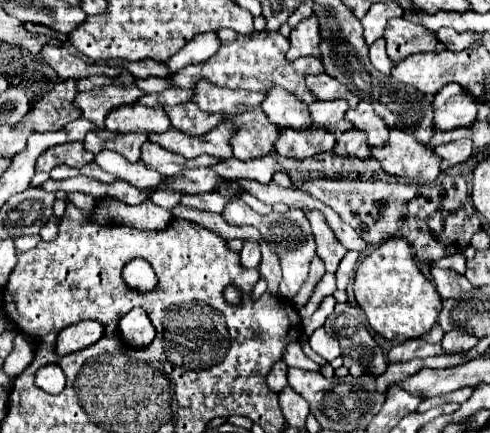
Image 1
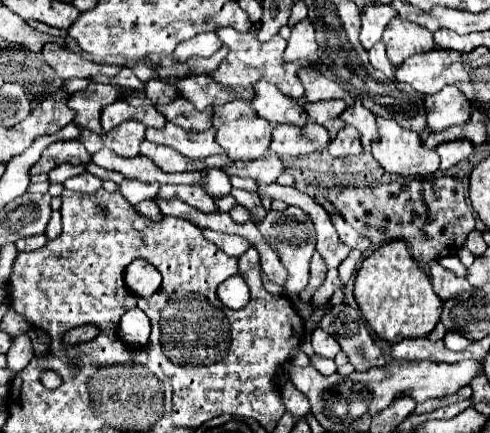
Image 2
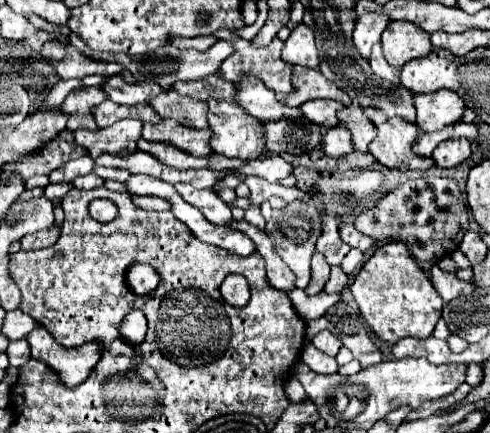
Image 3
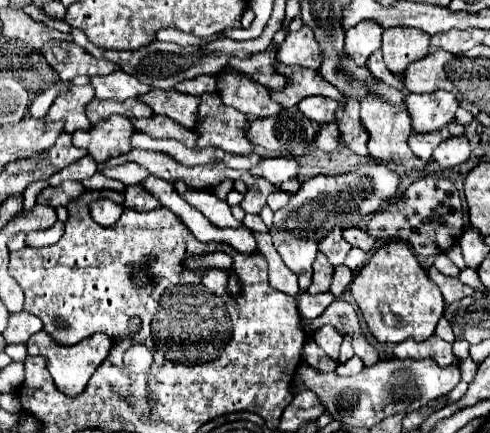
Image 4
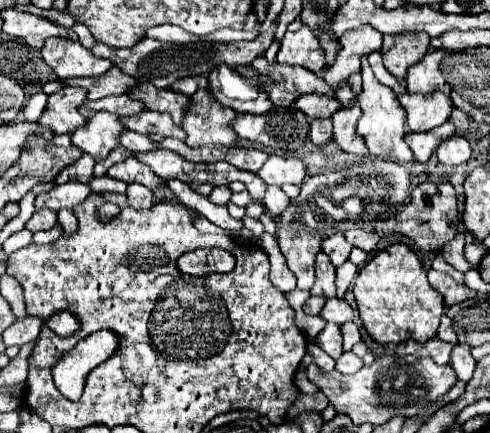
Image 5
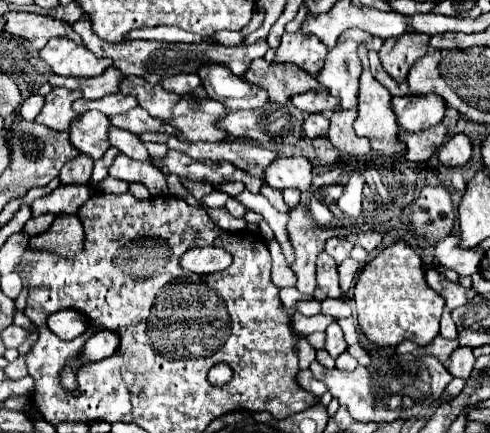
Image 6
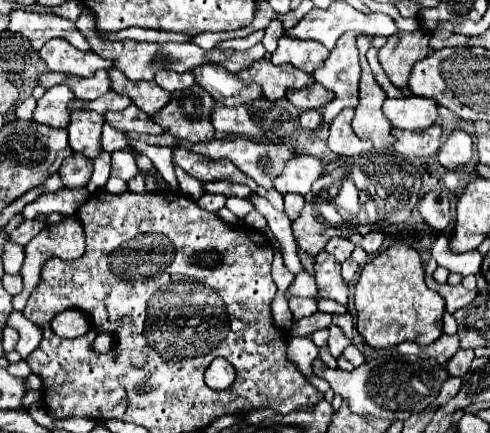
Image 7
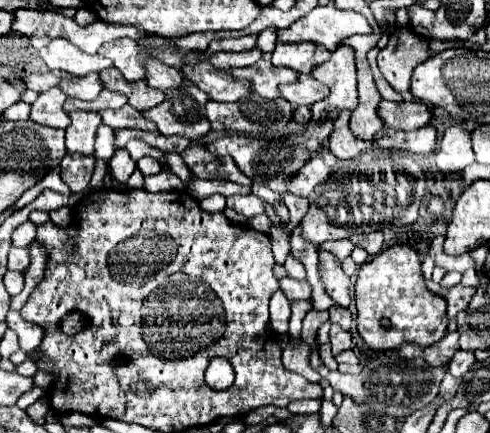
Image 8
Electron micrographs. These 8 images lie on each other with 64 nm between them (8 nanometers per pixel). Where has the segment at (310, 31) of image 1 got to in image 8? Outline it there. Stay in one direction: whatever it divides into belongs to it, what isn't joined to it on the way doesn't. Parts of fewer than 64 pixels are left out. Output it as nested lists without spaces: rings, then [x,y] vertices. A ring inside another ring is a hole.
[[[276,44],[272,64],[288,66],[300,74],[310,74],[316,64],[322,64],[328,58],[330,52],[320,48],[320,44]]]

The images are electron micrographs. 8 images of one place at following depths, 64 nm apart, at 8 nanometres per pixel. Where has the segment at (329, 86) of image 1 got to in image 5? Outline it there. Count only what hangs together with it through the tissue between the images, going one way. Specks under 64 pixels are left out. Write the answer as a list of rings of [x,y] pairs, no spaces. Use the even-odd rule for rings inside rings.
[[[264,58],[254,60],[256,68],[260,72],[266,72],[270,78],[274,78],[274,84],[264,84],[266,94],[276,106],[290,106],[298,96],[304,94],[326,94],[334,96],[334,90],[324,84],[322,78],[318,78],[314,72],[308,72],[306,68],[296,68],[296,66],[286,66],[278,62],[266,62]]]

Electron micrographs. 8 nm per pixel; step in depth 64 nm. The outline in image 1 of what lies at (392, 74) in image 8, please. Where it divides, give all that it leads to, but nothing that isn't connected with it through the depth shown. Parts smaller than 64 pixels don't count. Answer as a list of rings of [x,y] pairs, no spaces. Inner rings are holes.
[[[406,18],[388,20],[384,40],[386,40],[388,56],[394,64],[416,52],[432,52],[438,42],[434,32],[428,32],[428,28],[420,24],[412,24]]]

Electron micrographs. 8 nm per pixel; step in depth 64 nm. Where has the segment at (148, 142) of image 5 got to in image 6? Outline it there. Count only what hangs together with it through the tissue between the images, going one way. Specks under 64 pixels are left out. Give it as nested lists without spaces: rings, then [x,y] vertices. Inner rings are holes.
[[[110,128],[110,144],[118,146],[120,152],[134,158],[134,160],[146,160],[144,142],[136,134],[132,134],[128,130]]]

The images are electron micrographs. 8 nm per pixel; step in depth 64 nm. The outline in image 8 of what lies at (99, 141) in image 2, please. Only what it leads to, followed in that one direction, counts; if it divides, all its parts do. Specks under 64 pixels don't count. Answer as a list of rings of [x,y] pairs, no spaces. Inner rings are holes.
[[[76,110],[70,114],[70,126],[66,128],[66,148],[70,154],[94,154],[94,140],[96,140],[96,130],[102,124],[98,112],[84,112]]]

